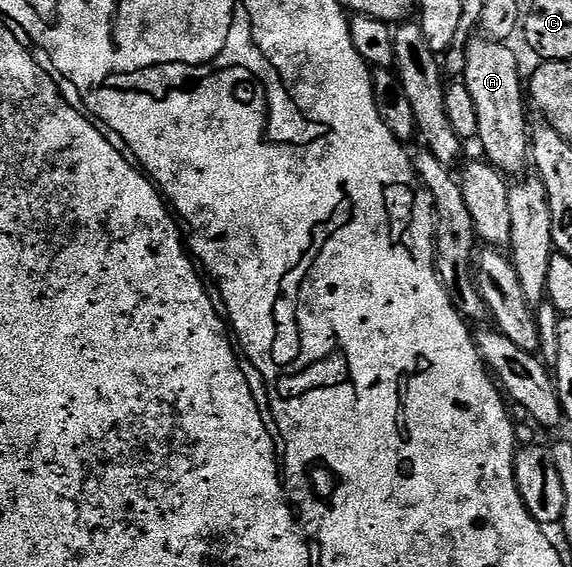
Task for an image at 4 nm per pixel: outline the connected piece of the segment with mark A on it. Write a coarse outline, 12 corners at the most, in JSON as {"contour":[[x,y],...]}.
{"contour":[[478,37],[461,81],[477,143],[498,171],[529,159],[525,97],[510,46]]}

